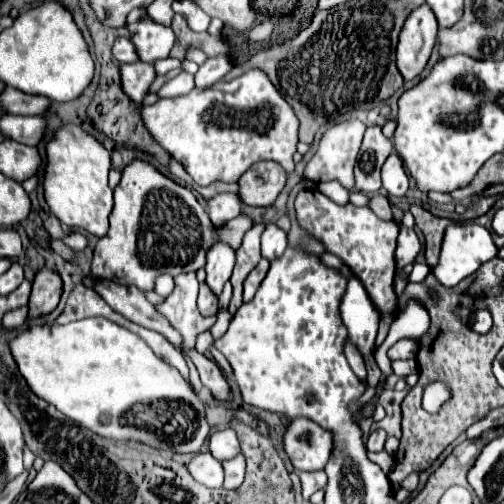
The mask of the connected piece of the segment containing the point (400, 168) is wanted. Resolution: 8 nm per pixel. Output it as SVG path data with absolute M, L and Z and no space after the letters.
M394 152L388 156L388 160L382 166L382 186L390 196L404 196L408 192L410 176L404 168L404 162Z

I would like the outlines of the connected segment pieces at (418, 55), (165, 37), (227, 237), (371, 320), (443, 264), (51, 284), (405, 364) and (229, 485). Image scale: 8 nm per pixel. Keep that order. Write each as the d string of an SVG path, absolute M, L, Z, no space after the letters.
M422 4L410 12L396 46L396 66L404 80L416 78L426 66L436 44L436 32L438 24L428 4Z
M144 18L136 24L128 24L130 40L136 48L136 54L142 62L156 62L166 58L174 46L174 32L168 26L156 24L150 18Z
M134 160L122 170L122 180L114 190L110 230L96 244L92 274L108 276L116 284L132 284L142 292L150 292L160 274L178 276L204 268L206 252L220 240L238 250L250 228L252 220L248 216L238 216L230 220L224 230L216 230L210 224L206 210L188 188L162 176L148 162Z
M354 276L348 280L346 292L340 300L340 318L348 330L348 340L364 352L366 364L368 364L368 386L376 386L380 380L380 370L374 362L374 340L378 332L378 312L374 304L370 302L364 286L354 280Z
M454 222L446 228L444 232L444 240L442 240L442 250L440 250L440 260L438 264L432 268L432 274L438 278L438 282L446 288L456 286L460 280L472 276L484 262L492 260L496 256L498 248L492 242L490 232L476 224L476 222Z
M40 268L34 276L32 282L32 294L30 294L30 318L34 316L42 316L52 312L62 296L62 278L56 270L50 268Z
M410 359L409 361L392 361L392 370L398 377L404 378L410 374L418 372L418 363L416 359Z
M238 454L236 458L224 460L222 468L224 468L224 474L226 474L224 488L226 490L236 490L244 482L244 456Z

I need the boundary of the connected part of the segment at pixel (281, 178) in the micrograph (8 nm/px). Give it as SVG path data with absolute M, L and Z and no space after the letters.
M258 162L238 180L238 196L246 206L270 206L286 184L286 172L276 162Z

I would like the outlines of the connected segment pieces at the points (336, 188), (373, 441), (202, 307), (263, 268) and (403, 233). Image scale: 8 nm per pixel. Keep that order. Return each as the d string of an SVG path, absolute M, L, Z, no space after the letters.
M322 182L316 186L324 196L328 196L330 200L334 200L336 204L346 204L348 202L348 190L336 182Z
M374 430L374 432L368 436L366 448L368 448L370 452L380 452L380 450L384 450L384 442L386 442L386 432L384 432L384 430Z
M202 282L200 294L198 294L198 310L202 316L214 316L218 312L218 298L212 296L210 288Z
M260 260L258 266L246 276L246 280L244 280L244 302L250 302L250 300L254 298L254 294L256 294L256 290L258 290L260 282L264 280L268 268L270 268L268 260Z
M398 222L398 228L400 228L400 234L398 234L396 262L398 262L398 268L404 268L406 264L412 264L416 254L420 252L420 240L414 228L406 228L402 222Z

